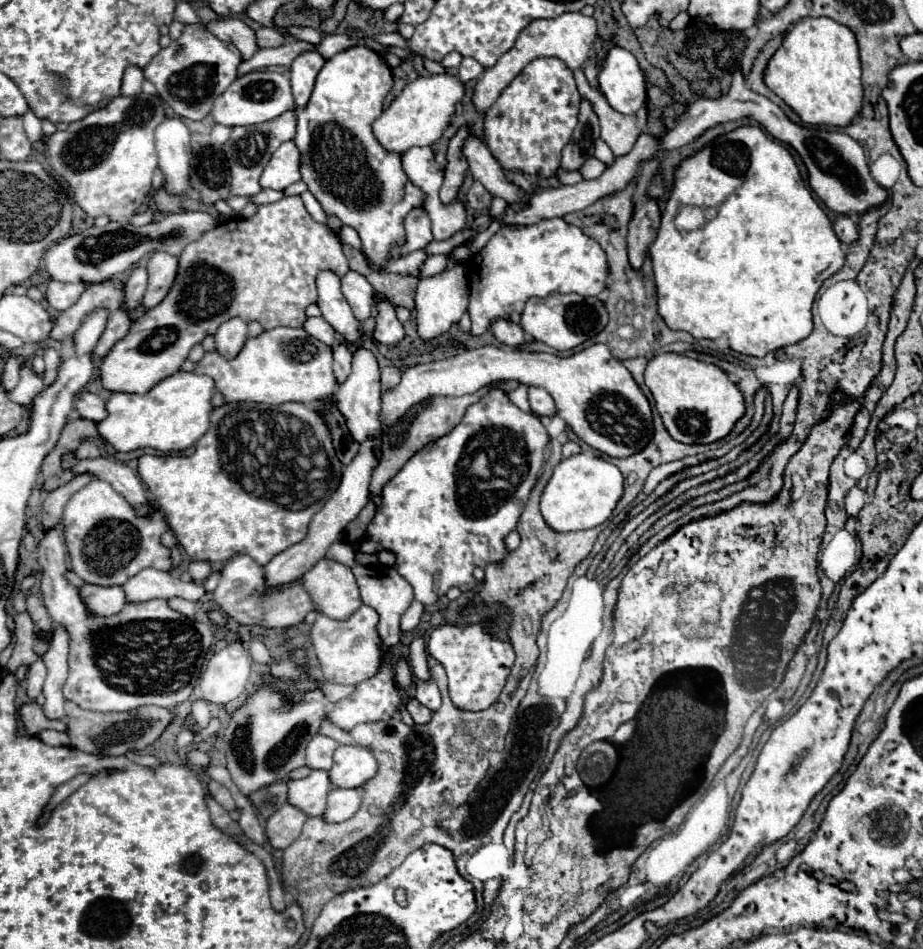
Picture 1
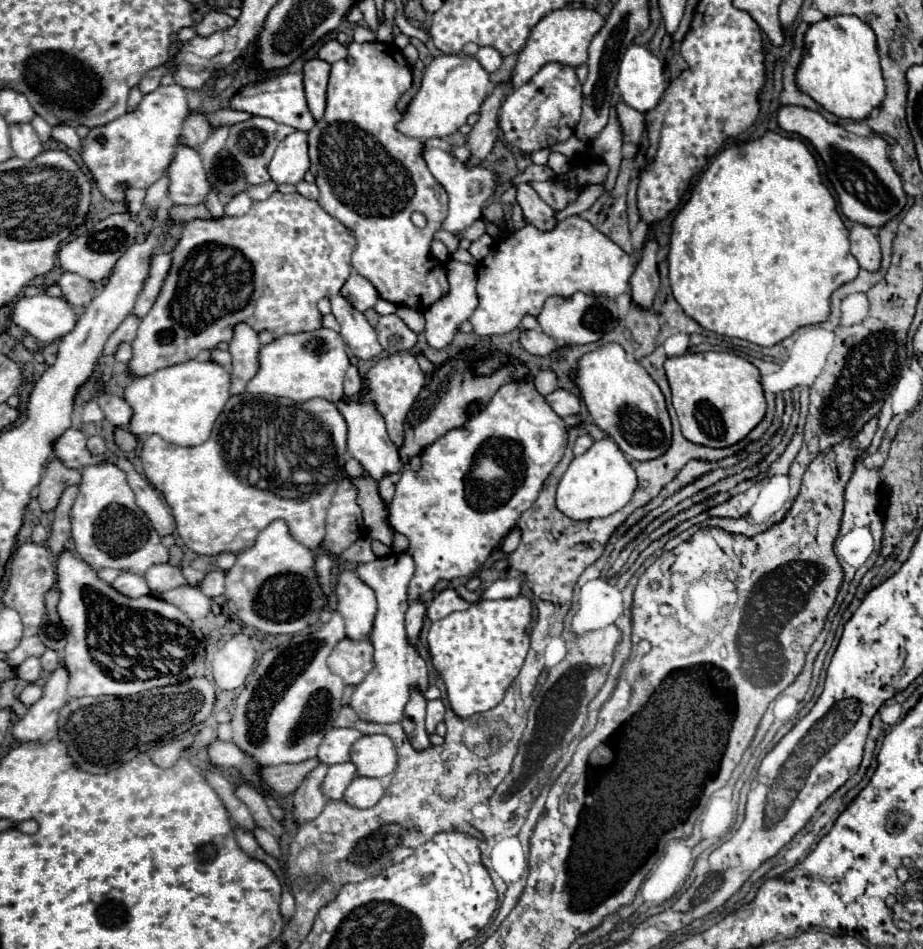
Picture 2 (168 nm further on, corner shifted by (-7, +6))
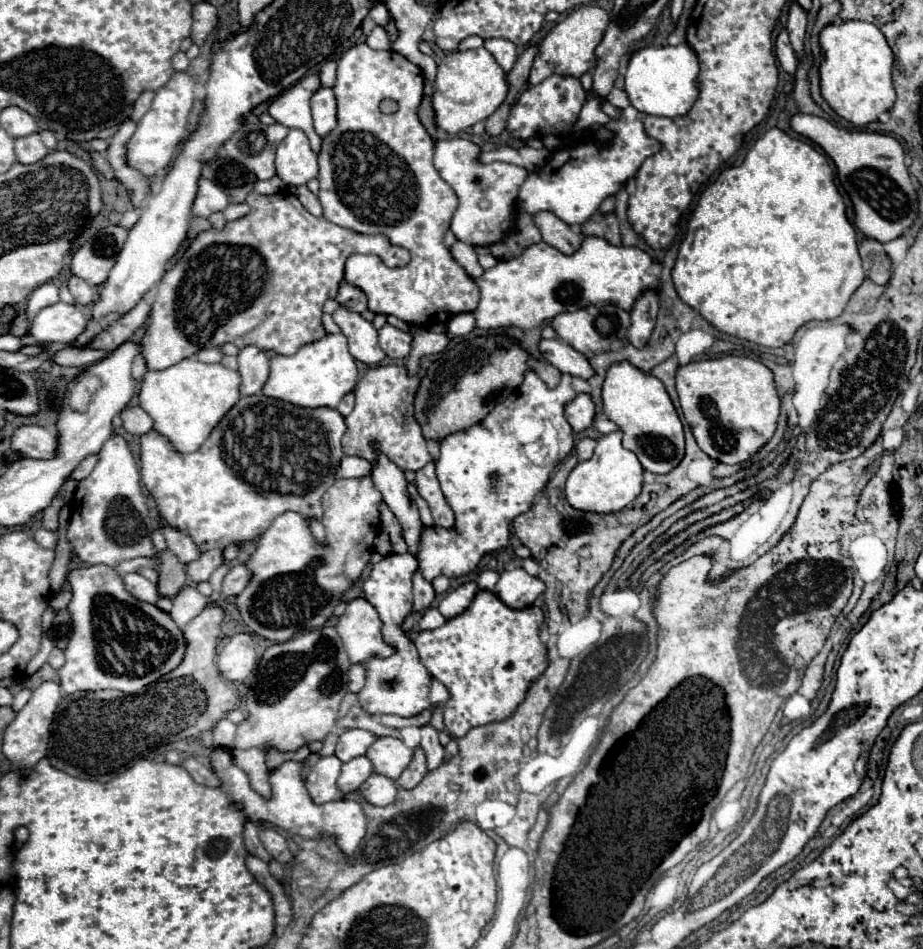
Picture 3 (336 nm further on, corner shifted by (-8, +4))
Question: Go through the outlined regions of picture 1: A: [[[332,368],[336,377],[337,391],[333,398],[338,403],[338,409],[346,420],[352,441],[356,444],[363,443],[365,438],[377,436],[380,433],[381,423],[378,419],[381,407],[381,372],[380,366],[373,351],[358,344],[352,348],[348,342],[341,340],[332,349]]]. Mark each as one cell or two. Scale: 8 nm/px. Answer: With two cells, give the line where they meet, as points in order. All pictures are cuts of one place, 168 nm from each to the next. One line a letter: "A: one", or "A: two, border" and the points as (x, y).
A: two, border (353, 348), (348, 376), (337, 384)

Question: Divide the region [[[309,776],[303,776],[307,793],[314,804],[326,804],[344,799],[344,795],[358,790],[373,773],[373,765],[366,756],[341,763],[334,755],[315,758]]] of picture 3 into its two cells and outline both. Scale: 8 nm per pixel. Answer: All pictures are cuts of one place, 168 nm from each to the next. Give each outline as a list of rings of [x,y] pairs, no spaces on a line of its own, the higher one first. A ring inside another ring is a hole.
[[[334,755],[315,758],[309,776],[303,776],[307,793],[314,804],[326,804],[344,799],[344,795],[336,786],[341,773],[342,763]]]
[[[365,755],[353,758],[349,762],[342,763],[336,786],[343,795],[355,792],[370,774],[374,774],[373,765]]]

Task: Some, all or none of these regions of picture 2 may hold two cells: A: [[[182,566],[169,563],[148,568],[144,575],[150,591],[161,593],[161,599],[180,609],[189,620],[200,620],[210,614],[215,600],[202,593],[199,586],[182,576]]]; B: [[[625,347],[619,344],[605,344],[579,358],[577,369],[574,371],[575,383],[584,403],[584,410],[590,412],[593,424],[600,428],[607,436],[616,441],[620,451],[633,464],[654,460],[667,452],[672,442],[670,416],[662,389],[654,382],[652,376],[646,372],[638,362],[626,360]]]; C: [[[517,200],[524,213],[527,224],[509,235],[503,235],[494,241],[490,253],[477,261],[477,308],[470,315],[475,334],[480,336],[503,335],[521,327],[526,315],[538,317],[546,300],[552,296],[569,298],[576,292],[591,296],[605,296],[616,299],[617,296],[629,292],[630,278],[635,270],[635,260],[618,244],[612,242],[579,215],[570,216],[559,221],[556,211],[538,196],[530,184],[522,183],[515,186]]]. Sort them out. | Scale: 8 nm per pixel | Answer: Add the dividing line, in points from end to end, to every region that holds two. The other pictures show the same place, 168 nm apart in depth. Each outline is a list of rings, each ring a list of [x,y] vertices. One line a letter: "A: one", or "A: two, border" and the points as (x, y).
A: two, border (191, 583), (179, 585), (161, 593)
B: one
C: two, border (559, 221), (546, 231), (535, 227), (531, 223), (527, 224)

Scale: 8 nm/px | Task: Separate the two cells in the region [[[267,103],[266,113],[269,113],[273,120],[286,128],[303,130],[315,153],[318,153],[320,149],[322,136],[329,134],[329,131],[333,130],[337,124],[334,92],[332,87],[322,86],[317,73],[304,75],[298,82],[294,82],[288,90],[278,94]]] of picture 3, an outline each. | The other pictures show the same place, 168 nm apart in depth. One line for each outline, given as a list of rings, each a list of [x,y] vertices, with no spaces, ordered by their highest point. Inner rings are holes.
[[[317,73],[306,74],[298,82],[294,82],[288,90],[268,101],[266,110],[273,120],[286,128],[303,130],[315,153],[320,149],[322,136],[319,136],[314,128],[310,99],[321,85]]]
[[[320,86],[311,95],[310,109],[314,121],[314,128],[319,136],[329,134],[337,124],[336,98],[332,87]]]

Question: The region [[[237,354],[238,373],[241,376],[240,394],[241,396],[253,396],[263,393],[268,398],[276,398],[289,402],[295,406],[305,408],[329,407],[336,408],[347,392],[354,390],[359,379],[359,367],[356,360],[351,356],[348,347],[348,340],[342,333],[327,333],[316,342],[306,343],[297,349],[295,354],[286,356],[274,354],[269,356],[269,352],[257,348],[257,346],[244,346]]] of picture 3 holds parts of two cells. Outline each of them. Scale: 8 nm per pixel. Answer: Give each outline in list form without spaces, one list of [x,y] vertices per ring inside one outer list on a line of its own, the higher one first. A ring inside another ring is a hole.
[[[327,333],[316,342],[306,343],[295,354],[270,356],[270,372],[261,393],[305,408],[336,408],[359,379],[356,360],[351,356],[348,340],[342,333]]]
[[[244,346],[237,354],[238,373],[241,376],[241,396],[260,394],[270,372],[269,352],[257,346]]]

